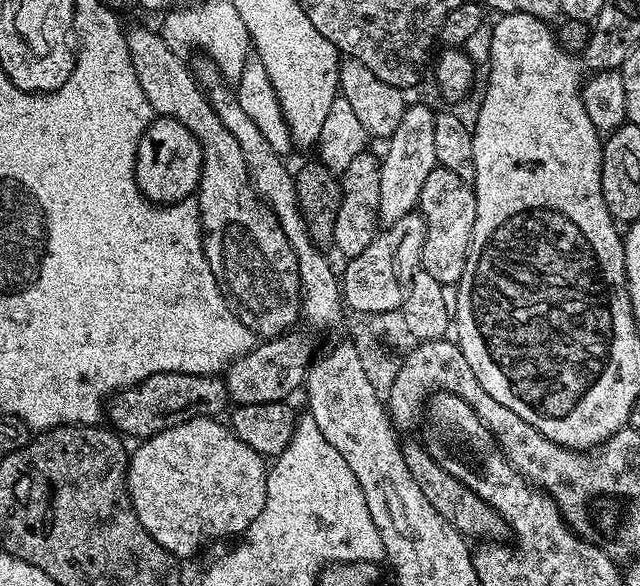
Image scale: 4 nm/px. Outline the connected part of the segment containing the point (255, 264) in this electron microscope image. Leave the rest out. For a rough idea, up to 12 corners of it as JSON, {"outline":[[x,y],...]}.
{"outline":[[157,30],[126,31],[150,111],[200,141],[202,253],[236,317],[277,337],[298,259],[236,137]]}

